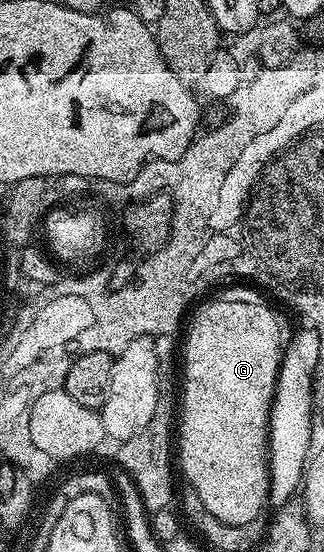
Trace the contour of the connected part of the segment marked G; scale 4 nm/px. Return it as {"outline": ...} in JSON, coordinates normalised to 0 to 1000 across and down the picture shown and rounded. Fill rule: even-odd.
{"outline":[[[645,545],[608,569],[593,569],[580,583],[583,605],[571,611],[571,714],[552,719],[552,770],[559,763],[559,799],[552,792],[552,857],[574,864],[580,884],[608,891],[627,904],[627,918],[716,951],[772,951],[809,935],[830,904],[830,752],[840,745],[843,712],[852,708],[855,676],[864,670],[873,634],[867,589],[855,574],[806,545]]]}

